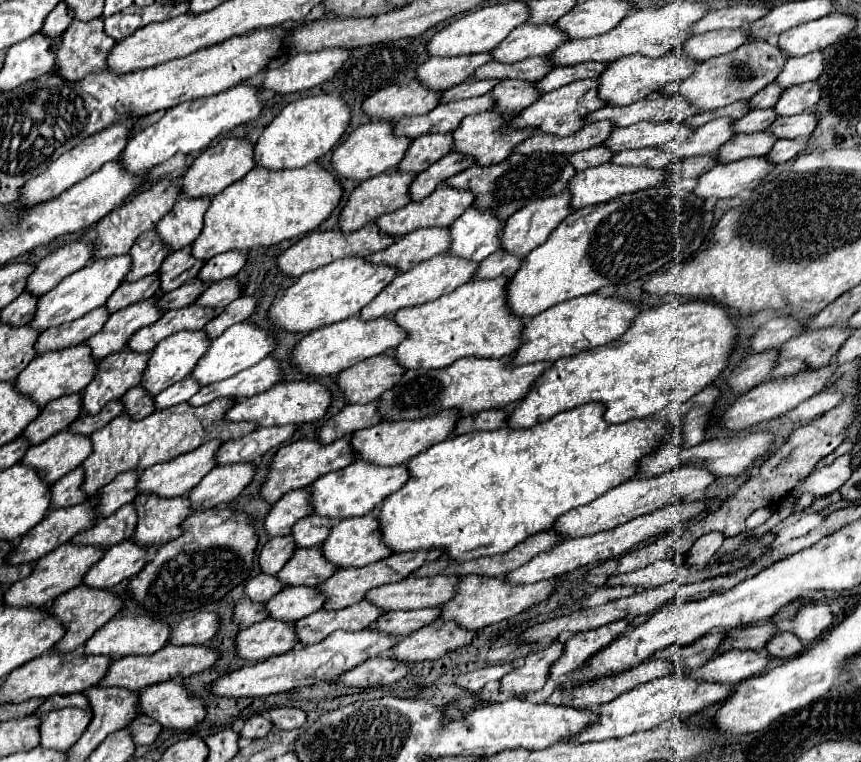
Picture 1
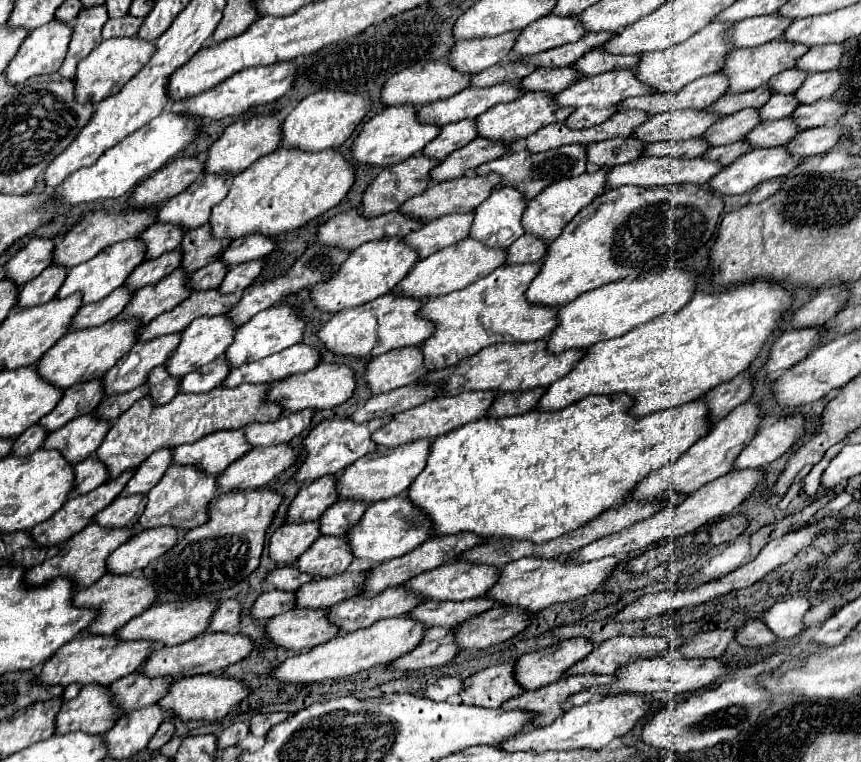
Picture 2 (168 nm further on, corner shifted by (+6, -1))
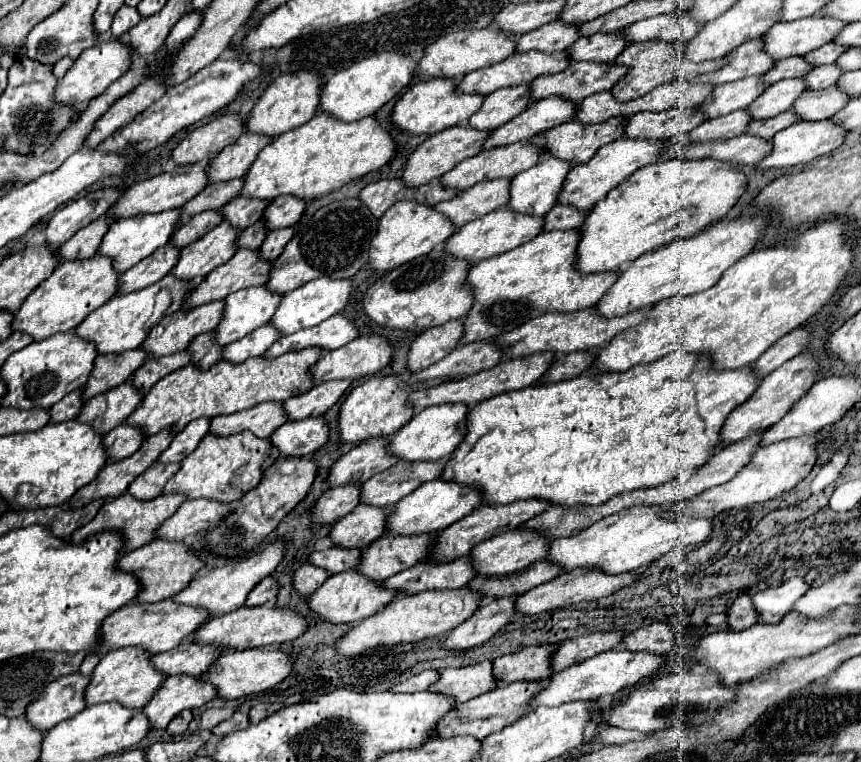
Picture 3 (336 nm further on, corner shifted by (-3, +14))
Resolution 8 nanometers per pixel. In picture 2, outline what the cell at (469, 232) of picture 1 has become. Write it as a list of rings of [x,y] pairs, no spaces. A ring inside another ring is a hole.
[[[515,188],[493,190],[491,196],[475,208],[469,238],[483,242],[489,248],[509,248],[523,236],[521,214],[527,202]]]

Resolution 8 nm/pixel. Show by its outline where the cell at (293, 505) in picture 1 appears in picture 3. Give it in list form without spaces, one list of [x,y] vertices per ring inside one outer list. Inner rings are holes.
[[[374,437],[358,447],[354,447],[350,453],[342,455],[332,471],[330,471],[330,485],[338,487],[338,485],[348,485],[348,483],[364,483],[368,481],[374,473],[382,473],[388,467],[392,467],[396,461],[400,461],[398,457],[394,457],[392,453],[388,453],[388,437]]]

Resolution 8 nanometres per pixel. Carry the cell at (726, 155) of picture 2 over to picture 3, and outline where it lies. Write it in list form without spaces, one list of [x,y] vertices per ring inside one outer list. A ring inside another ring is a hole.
[[[786,111],[786,113],[780,113],[778,117],[770,117],[770,119],[760,119],[760,121],[752,121],[746,129],[746,133],[750,135],[756,135],[756,137],[762,137],[762,139],[772,139],[774,133],[794,125],[802,121],[798,115],[794,115],[794,111]]]

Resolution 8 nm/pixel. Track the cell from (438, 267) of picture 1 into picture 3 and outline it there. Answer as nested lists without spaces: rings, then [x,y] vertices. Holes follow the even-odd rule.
[[[508,207],[496,209],[492,213],[486,213],[474,221],[470,221],[468,225],[460,227],[448,241],[446,241],[446,251],[450,251],[452,255],[460,257],[460,259],[468,259],[470,263],[480,263],[488,257],[506,253],[530,239],[534,239],[544,225],[544,217],[526,217],[526,213],[514,213]]]

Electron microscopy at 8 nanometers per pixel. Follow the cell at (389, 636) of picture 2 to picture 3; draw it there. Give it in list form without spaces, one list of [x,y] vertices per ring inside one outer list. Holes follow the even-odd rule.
[[[468,587],[454,589],[454,591],[422,591],[422,593],[408,595],[408,597],[396,597],[382,611],[354,625],[338,641],[338,653],[346,657],[354,657],[376,645],[412,643],[412,641],[422,641],[426,637],[444,635],[450,629],[458,627],[462,621],[470,619],[478,611],[478,605],[482,605],[482,599],[484,599],[482,593],[472,591]]]

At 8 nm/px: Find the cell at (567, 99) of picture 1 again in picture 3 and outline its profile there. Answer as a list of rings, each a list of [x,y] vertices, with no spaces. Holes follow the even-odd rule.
[[[644,41],[644,43],[632,43],[624,49],[624,53],[620,53],[616,57],[618,65],[626,65],[630,67],[630,71],[626,73],[626,77],[622,77],[612,93],[614,97],[618,97],[618,101],[630,101],[630,99],[636,99],[636,97],[642,97],[646,95],[648,91],[652,91],[654,87],[666,83],[666,81],[672,81],[672,79],[694,79],[702,73],[710,73],[718,67],[722,67],[722,61],[726,59],[714,59],[714,61],[702,61],[702,63],[694,63],[694,61],[686,61],[682,57],[682,53],[686,51],[686,43],[684,41],[670,41],[670,43],[664,43],[664,41]]]

